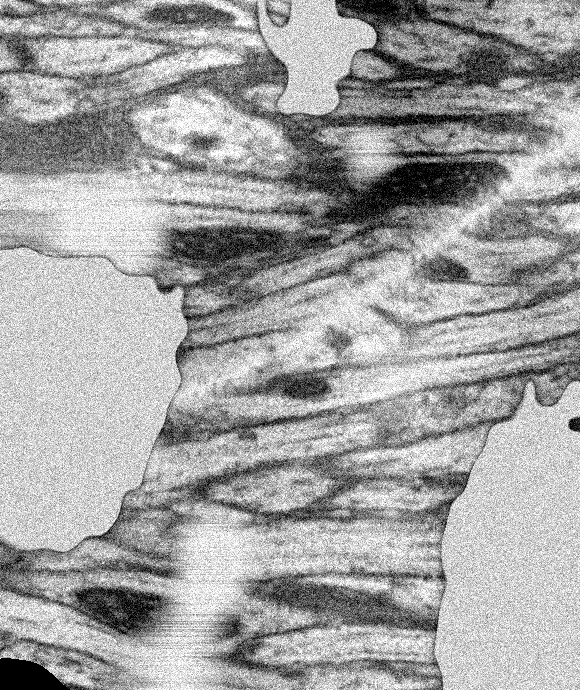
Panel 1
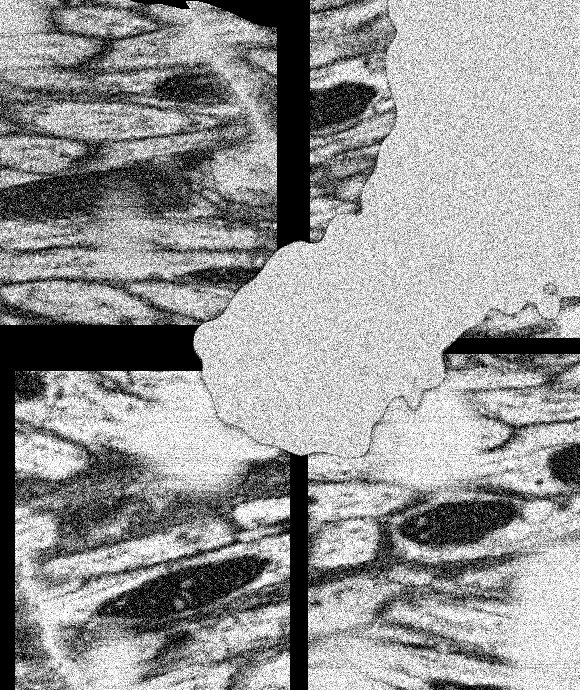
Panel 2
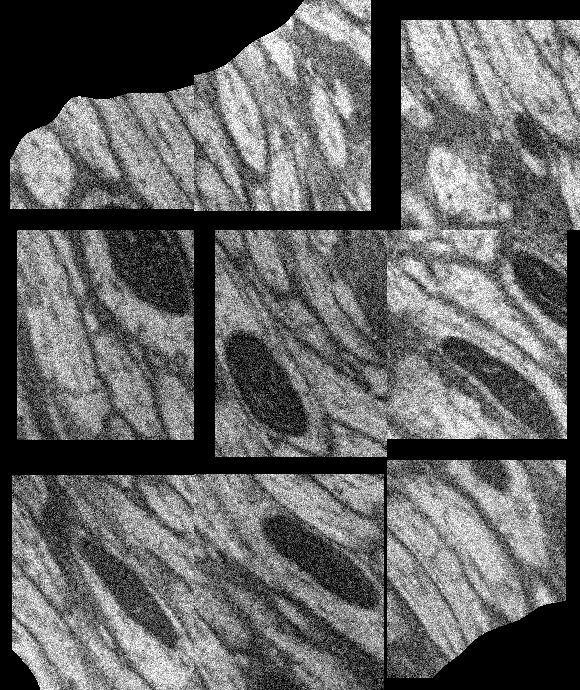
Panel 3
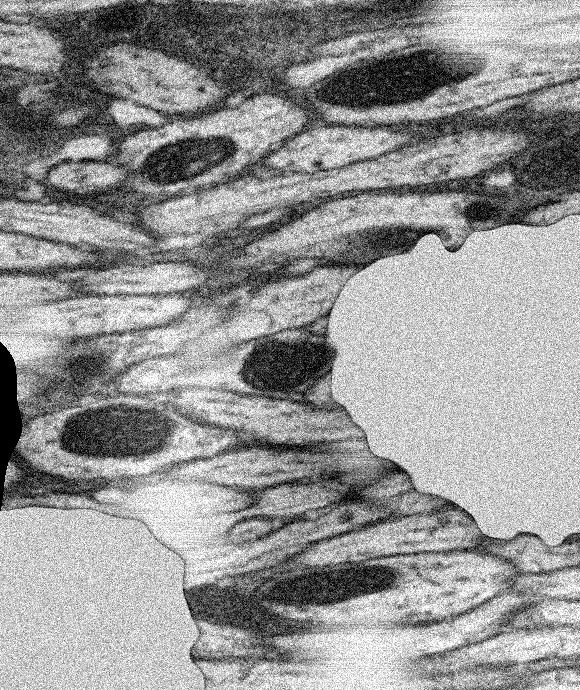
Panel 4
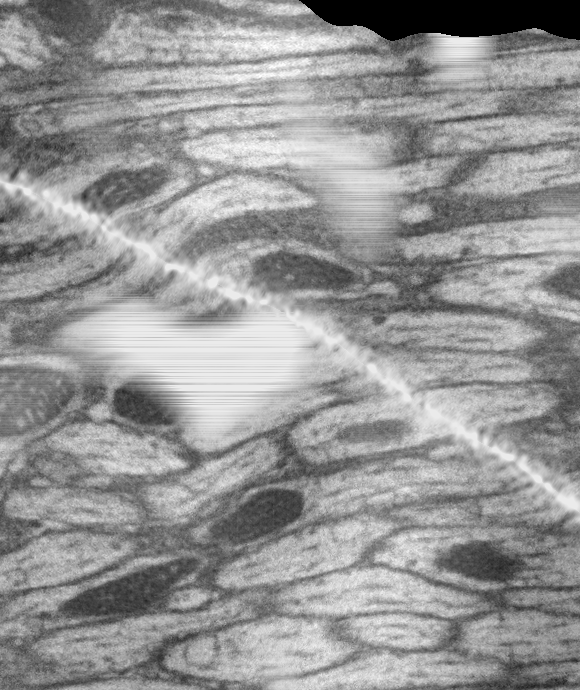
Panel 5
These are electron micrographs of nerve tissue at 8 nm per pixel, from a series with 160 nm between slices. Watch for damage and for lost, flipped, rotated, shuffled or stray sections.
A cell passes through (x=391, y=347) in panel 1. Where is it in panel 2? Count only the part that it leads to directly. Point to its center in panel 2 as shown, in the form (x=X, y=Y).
(x=334, y=98)

